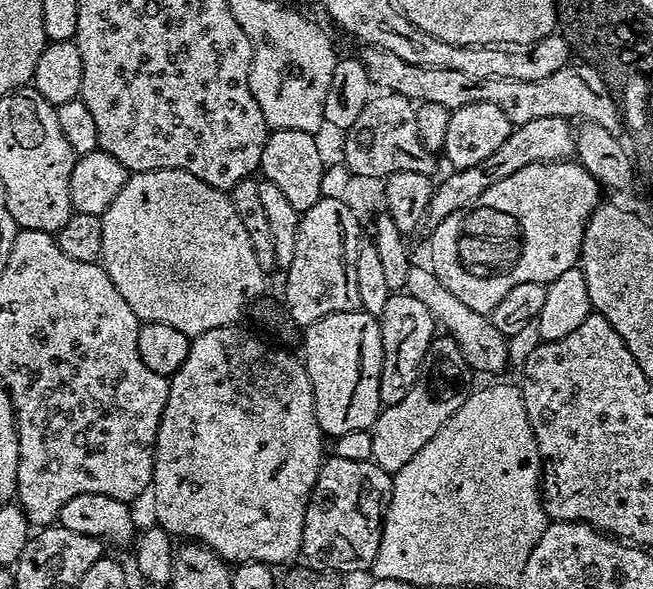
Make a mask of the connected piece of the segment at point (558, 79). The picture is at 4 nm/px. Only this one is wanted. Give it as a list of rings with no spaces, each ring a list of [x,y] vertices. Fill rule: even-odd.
[[[368,48],[365,53],[362,59],[373,85],[384,92],[397,92],[413,102],[438,102],[438,106],[446,106],[449,110],[474,102],[490,102],[498,106],[498,110],[502,110],[514,126],[547,116],[580,116],[581,121],[589,120],[598,126],[606,126],[606,130],[614,133],[621,131],[620,124],[622,128],[622,112],[617,97],[591,64],[570,62],[562,70],[550,74],[550,78],[542,78],[538,82],[518,82],[514,78],[473,78],[471,74],[462,74],[459,70],[410,66],[410,62],[402,62],[402,58],[396,58],[380,48]]]

